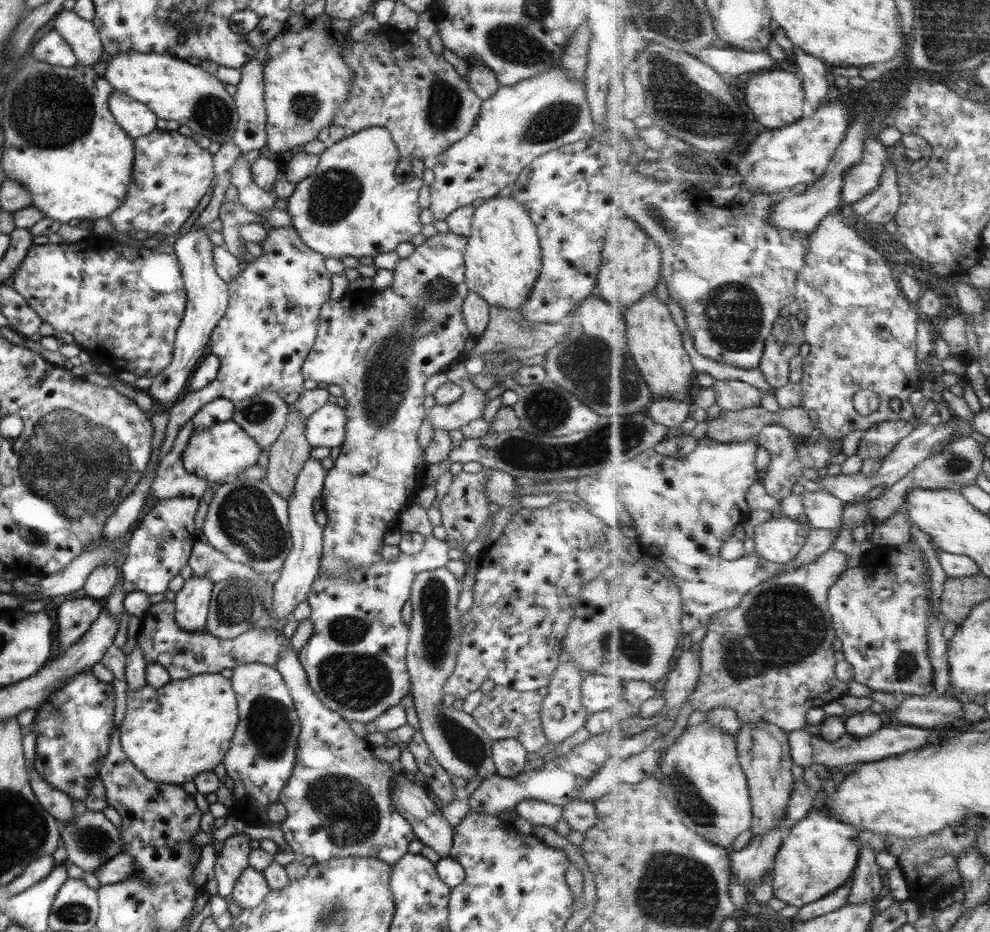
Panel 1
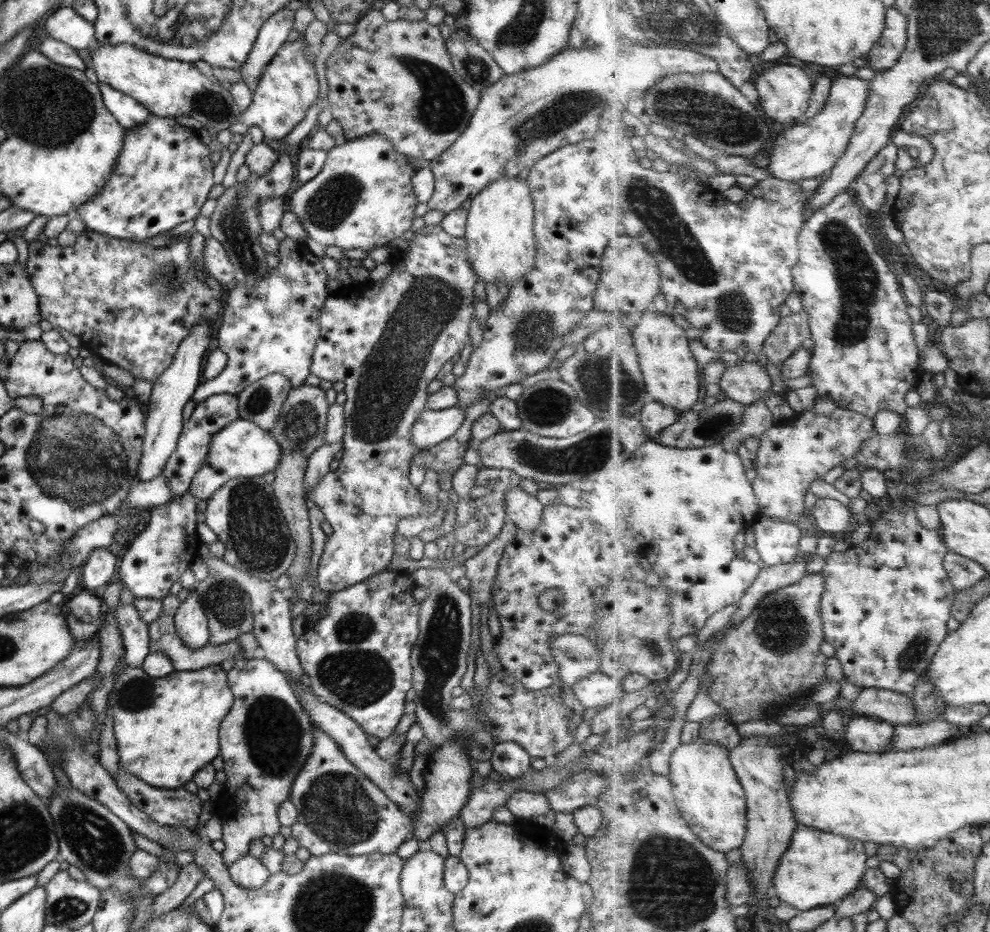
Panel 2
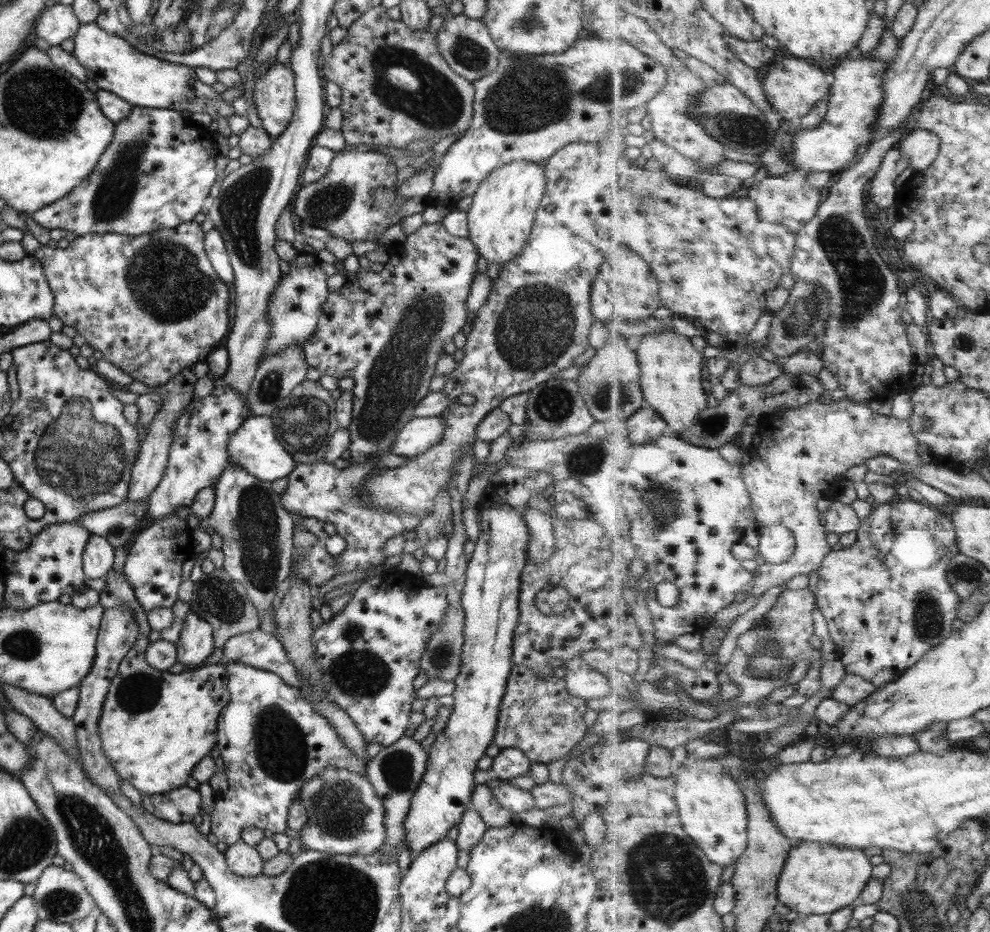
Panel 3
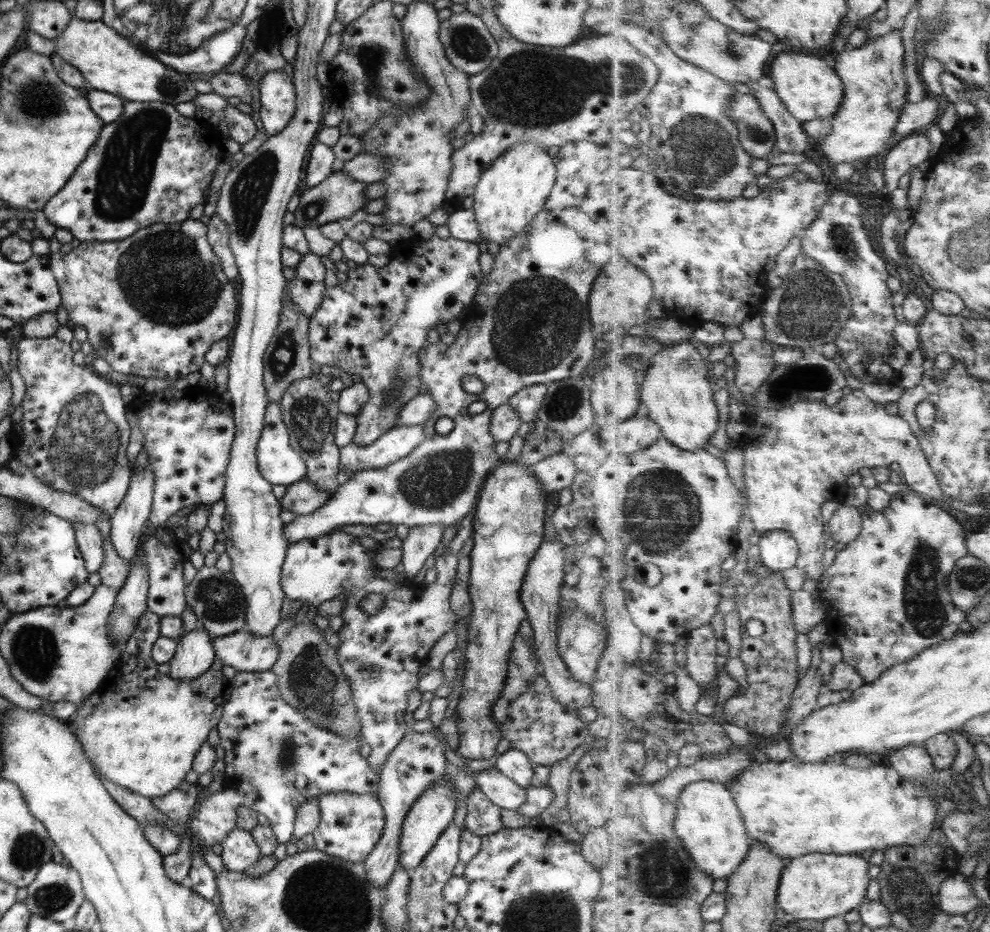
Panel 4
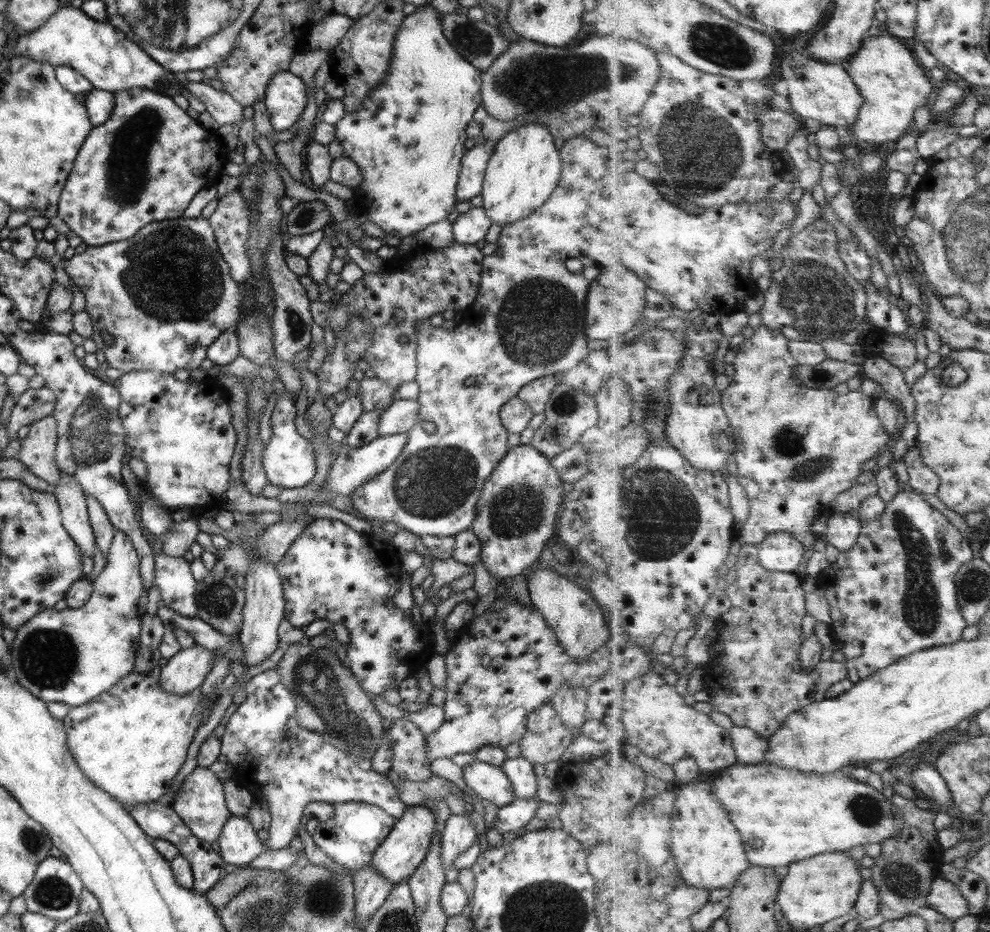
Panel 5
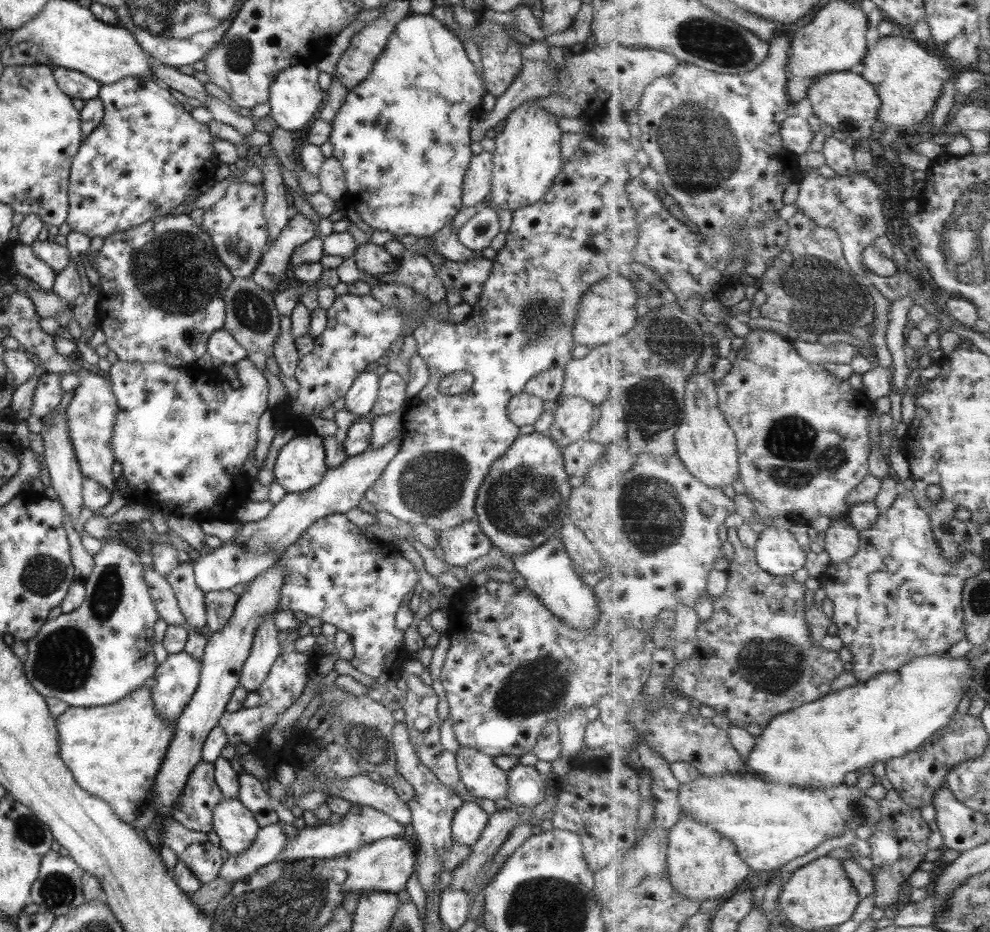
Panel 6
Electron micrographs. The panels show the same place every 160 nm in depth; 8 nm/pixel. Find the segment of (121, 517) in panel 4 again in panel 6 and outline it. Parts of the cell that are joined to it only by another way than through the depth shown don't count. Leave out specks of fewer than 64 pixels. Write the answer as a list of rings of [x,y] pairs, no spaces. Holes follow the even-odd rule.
[[[117,539],[103,540],[101,549],[93,557],[94,565],[89,577],[81,580],[84,586],[84,599],[80,606],[69,612],[69,614],[59,614],[57,618],[53,620],[45,620],[41,627],[37,629],[37,632],[34,632],[32,637],[29,637],[25,642],[25,654],[20,658],[23,676],[29,681],[31,688],[35,689],[35,692],[38,692],[41,696],[44,697],[55,697],[59,700],[68,704],[69,707],[79,707],[87,708],[87,706],[101,706],[101,704],[113,704],[119,699],[122,699],[125,694],[131,692],[134,688],[141,686],[145,683],[145,680],[148,680],[149,677],[153,674],[153,669],[157,666],[155,664],[155,657],[153,657],[153,625],[158,619],[157,611],[153,607],[152,600],[150,599],[148,593],[148,584],[145,582],[143,573],[143,565],[141,561],[136,556],[133,550],[130,550],[121,544]]]

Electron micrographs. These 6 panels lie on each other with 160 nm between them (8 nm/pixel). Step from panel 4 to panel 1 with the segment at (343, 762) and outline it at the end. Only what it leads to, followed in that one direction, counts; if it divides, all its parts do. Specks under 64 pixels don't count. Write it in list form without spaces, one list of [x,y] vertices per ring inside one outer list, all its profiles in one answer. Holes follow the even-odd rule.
[[[241,664],[232,668],[230,685],[235,693],[238,723],[231,739],[231,748],[223,757],[226,775],[234,784],[234,803],[227,815],[241,818],[252,825],[270,827],[264,808],[277,802],[278,794],[295,764],[299,721],[287,685],[277,669],[264,664]],[[233,834],[224,840],[224,845],[215,859],[214,878],[217,880],[217,895],[225,898],[231,894],[235,881],[248,867],[250,838],[244,834]]]

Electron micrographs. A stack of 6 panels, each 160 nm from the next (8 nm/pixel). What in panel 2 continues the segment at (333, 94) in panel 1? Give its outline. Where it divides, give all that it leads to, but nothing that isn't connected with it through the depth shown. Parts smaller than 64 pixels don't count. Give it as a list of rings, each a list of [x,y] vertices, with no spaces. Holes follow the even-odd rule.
[[[285,42],[276,52],[273,59],[263,68],[256,87],[252,90],[252,99],[247,108],[237,116],[237,120],[227,129],[231,134],[243,135],[251,126],[256,126],[263,133],[264,140],[281,140],[284,139],[296,126],[305,118],[305,110],[317,100],[319,96],[319,84],[314,67],[307,62],[305,54],[299,42]]]

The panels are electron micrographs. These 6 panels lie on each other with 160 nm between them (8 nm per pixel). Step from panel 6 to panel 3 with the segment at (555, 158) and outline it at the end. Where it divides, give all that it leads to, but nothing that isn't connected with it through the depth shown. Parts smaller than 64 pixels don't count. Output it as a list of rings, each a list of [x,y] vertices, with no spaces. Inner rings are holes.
[[[514,160],[490,171],[472,194],[472,202],[465,213],[467,237],[490,269],[497,270],[522,253],[532,227],[535,209],[544,191],[542,168],[543,163]]]

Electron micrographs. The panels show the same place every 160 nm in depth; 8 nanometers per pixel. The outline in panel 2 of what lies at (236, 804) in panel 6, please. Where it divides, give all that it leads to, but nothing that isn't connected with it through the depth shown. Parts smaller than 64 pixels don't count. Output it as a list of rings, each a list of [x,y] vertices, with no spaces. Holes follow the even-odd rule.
[[[246,854],[238,858],[228,868],[229,878],[245,890],[257,890],[266,883],[268,870],[259,859]]]

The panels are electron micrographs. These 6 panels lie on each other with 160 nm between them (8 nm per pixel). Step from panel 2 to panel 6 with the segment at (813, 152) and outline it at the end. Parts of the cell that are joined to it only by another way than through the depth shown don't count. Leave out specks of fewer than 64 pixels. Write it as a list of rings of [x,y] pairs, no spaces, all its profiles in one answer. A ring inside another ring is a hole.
[[[899,33],[883,37],[878,40],[873,48],[869,48],[864,59],[865,69],[862,76],[871,85],[877,87],[882,100],[880,111],[878,112],[878,122],[884,122],[887,126],[901,126],[905,128],[916,127],[929,115],[937,104],[937,98],[941,94],[941,88],[945,82],[954,82],[959,74],[957,65],[950,58],[942,54],[933,45],[927,47],[920,46],[912,36],[906,37]]]

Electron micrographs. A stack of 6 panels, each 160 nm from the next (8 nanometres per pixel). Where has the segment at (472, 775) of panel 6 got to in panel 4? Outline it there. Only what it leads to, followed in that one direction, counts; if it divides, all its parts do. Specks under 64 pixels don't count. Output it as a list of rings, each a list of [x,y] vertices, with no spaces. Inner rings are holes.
[[[493,767],[477,772],[474,783],[500,809],[518,810],[526,799],[526,787],[517,786]]]

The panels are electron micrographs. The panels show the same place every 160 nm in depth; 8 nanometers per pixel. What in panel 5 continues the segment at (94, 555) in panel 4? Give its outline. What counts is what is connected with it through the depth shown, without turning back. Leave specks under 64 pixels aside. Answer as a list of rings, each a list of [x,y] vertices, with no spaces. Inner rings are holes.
[[[59,471],[59,483],[53,487],[52,496],[58,505],[61,526],[67,531],[73,543],[83,555],[93,558],[96,544],[93,531],[88,522],[83,490],[73,477]]]

